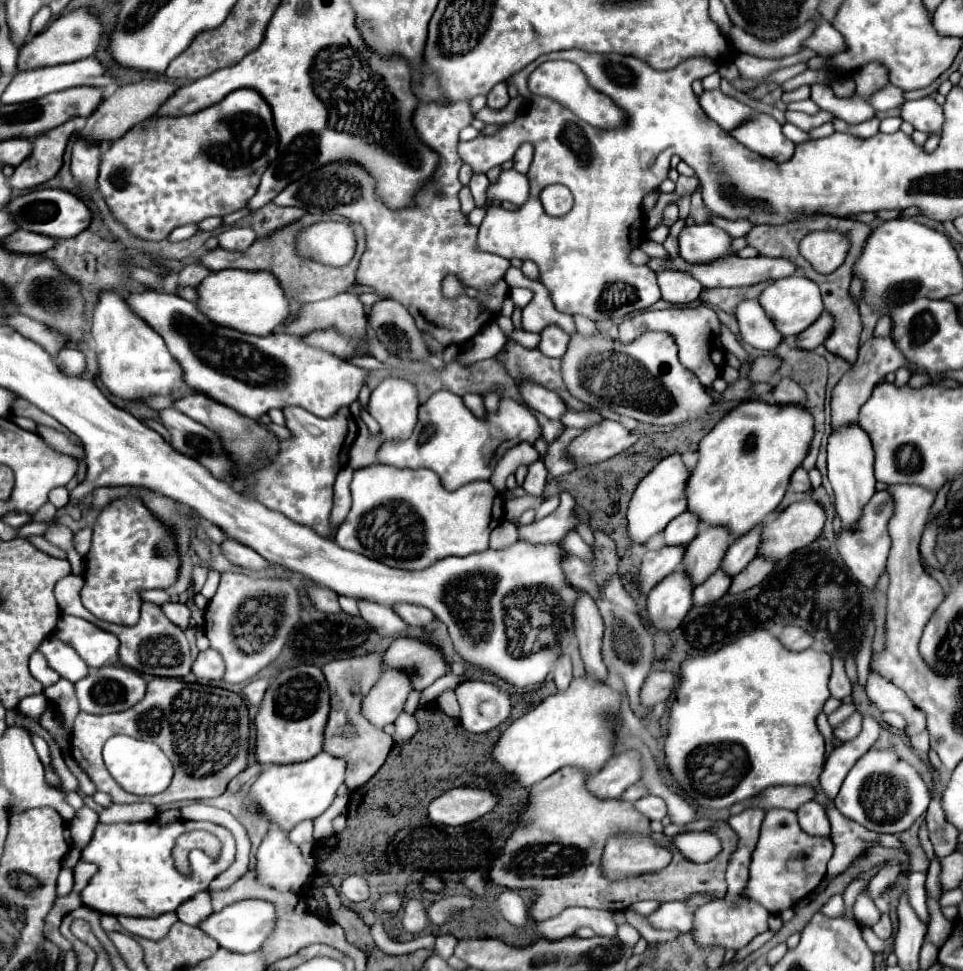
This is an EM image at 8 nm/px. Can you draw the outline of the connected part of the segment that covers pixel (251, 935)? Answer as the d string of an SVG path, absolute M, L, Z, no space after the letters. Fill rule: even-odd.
M241 900L235 904L225 906L221 912L213 912L209 918L205 918L201 922L201 930L217 940L217 944L225 950L233 950L239 954L247 954L247 952L257 952L263 942L271 936L271 932L275 930L275 922L277 922L277 912L273 902L267 900Z

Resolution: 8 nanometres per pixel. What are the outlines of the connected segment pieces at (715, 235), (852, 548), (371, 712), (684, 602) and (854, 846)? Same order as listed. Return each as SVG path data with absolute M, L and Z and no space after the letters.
M713 224L685 226L677 242L679 256L687 262L713 262L731 254L731 236Z
M887 490L875 492L875 496L869 500L869 504L863 510L863 516L861 516L857 530L855 532L843 530L841 536L837 536L837 548L839 548L843 562L853 572L853 576L869 590L875 588L879 576L885 572L885 562L887 562L887 556L889 556L889 548L891 548L887 522L893 516L893 508L895 508L895 502L893 502L893 498Z
M387 668L383 672L377 686L373 686L363 702L363 714L369 718L369 722L373 722L373 726L383 728L397 720L397 716L403 712L409 692L413 690L411 676L411 670Z
M679 568L665 576L651 592L647 610L651 622L661 630L671 630L681 624L693 606L693 580Z
M831 804L827 810L827 816L831 820L831 840L835 844L833 858L829 860L827 866L827 878L835 878L843 874L853 860L861 856L863 850L871 846L889 846L889 848L901 848L901 840L897 840L891 834L879 834L873 830L867 830L865 826L847 820L845 816L839 814L839 810Z

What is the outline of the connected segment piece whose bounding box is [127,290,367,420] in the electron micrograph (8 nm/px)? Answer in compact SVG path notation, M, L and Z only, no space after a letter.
M147 290L143 294L127 296L127 302L131 304L133 312L145 318L145 322L149 322L157 330L157 334L161 334L161 338L167 344L167 350L181 364L183 382L189 388L203 392L209 398L225 406L231 406L237 412L255 420L261 414L267 414L271 408L283 410L287 406L305 408L307 412L319 418L331 418L341 406L349 406L351 402L357 400L359 390L367 380L367 370L351 366L345 360L333 356L331 352L307 344L301 336L293 336L285 332L273 332L269 336L253 336L227 326L219 326L211 322L203 312L199 312L193 302L187 302L177 294Z

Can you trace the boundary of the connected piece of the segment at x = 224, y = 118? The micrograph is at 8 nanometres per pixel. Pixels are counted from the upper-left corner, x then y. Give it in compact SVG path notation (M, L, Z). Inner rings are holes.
M251 88L235 90L219 104L189 116L147 118L127 130L119 140L113 140L101 156L99 190L115 218L133 234L143 240L165 240L183 224L201 222L209 216L227 216L245 208L257 192L269 162L277 158L277 144L279 138L269 104Z

